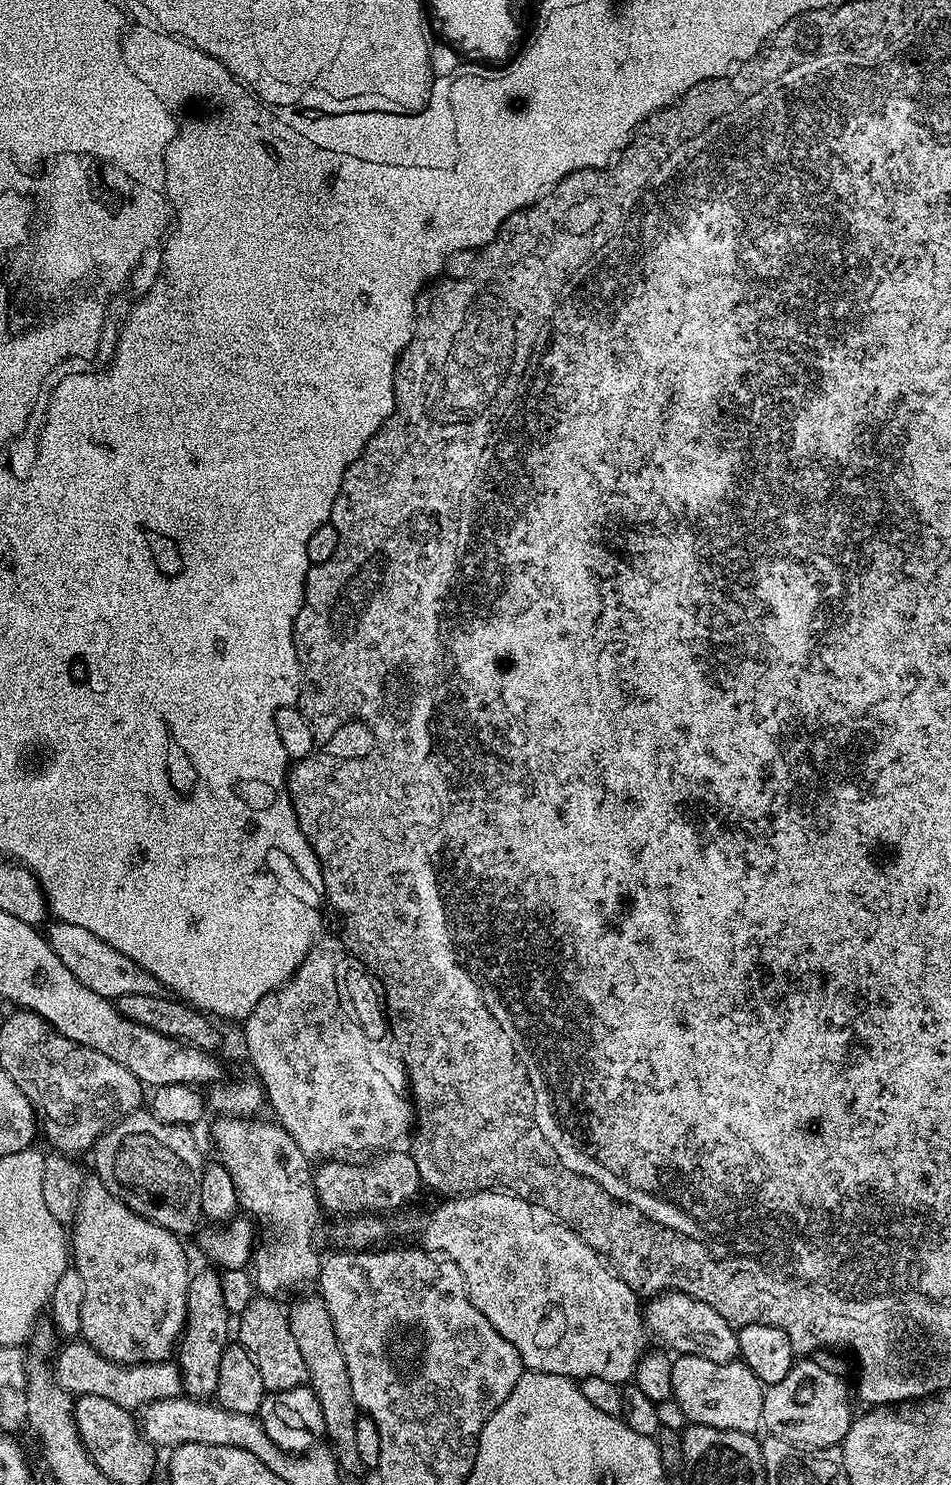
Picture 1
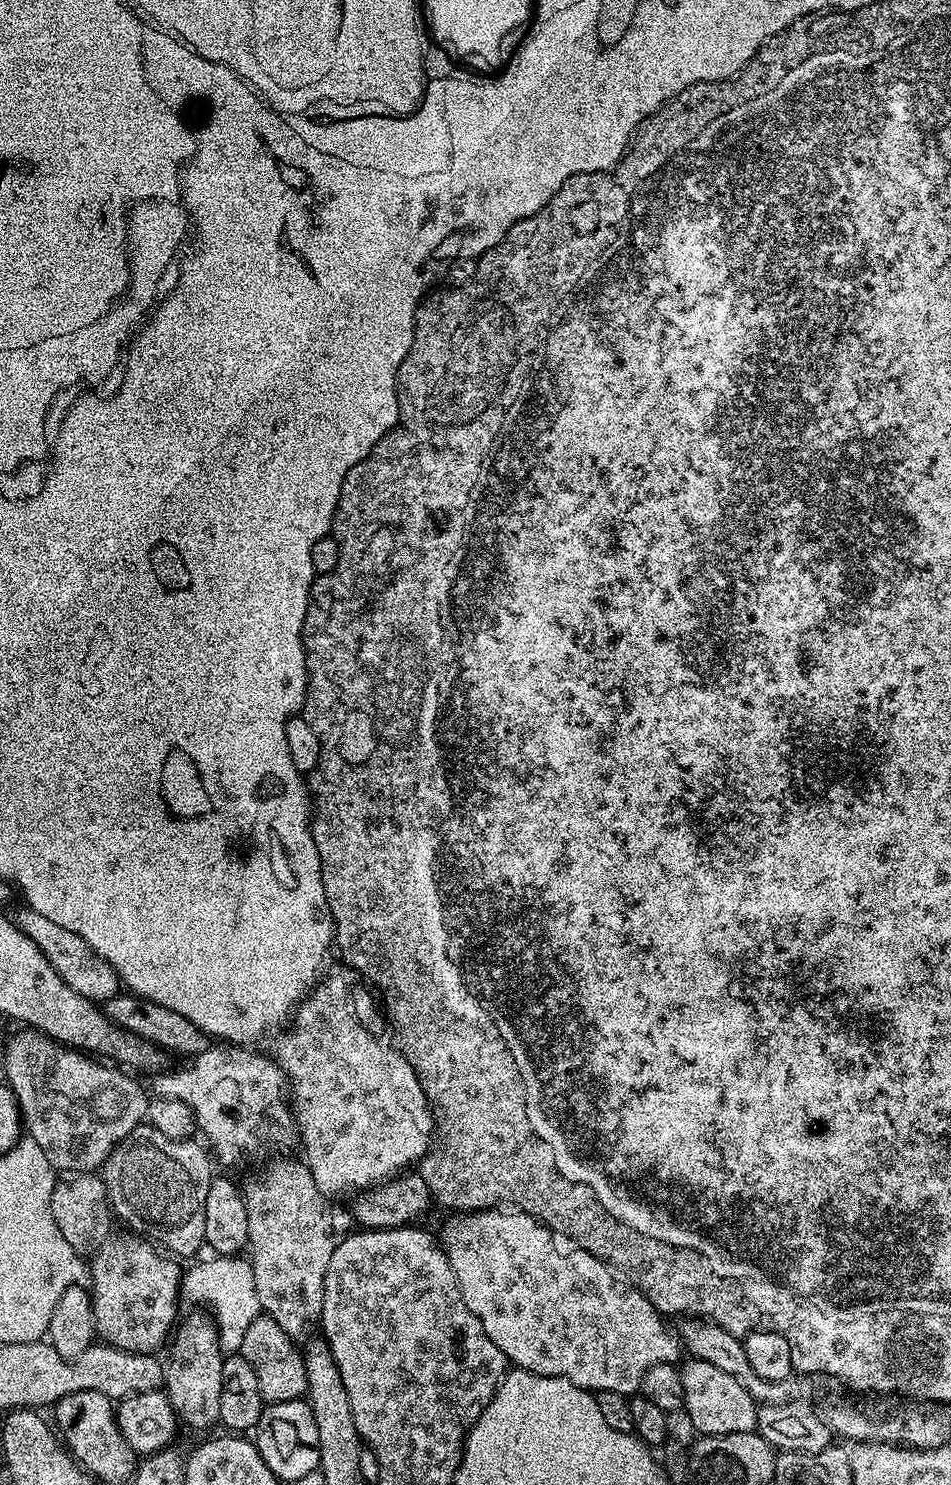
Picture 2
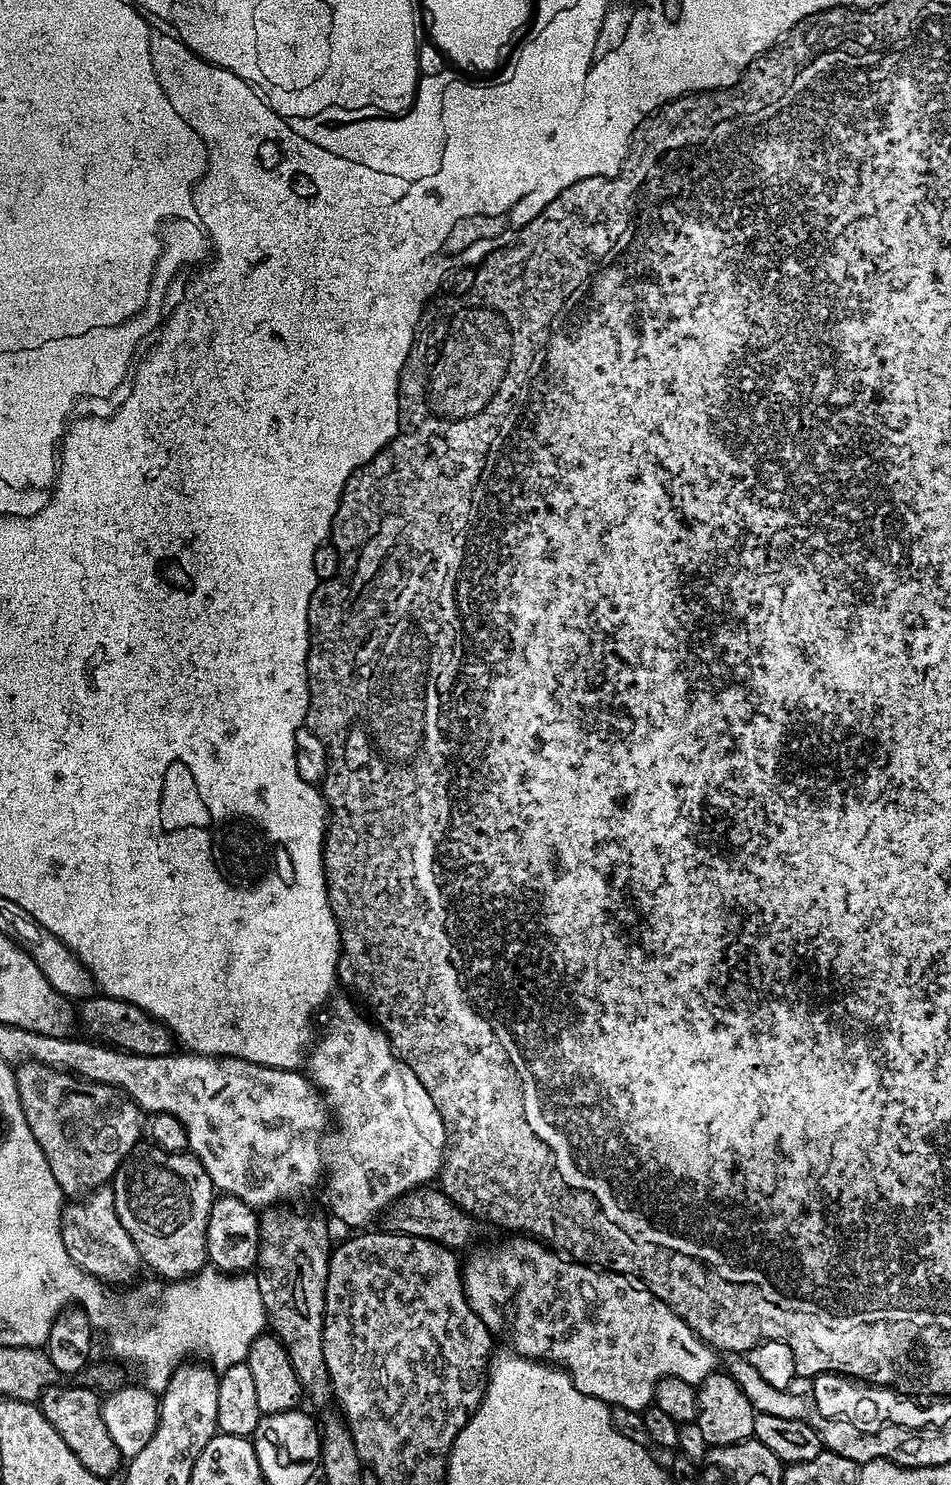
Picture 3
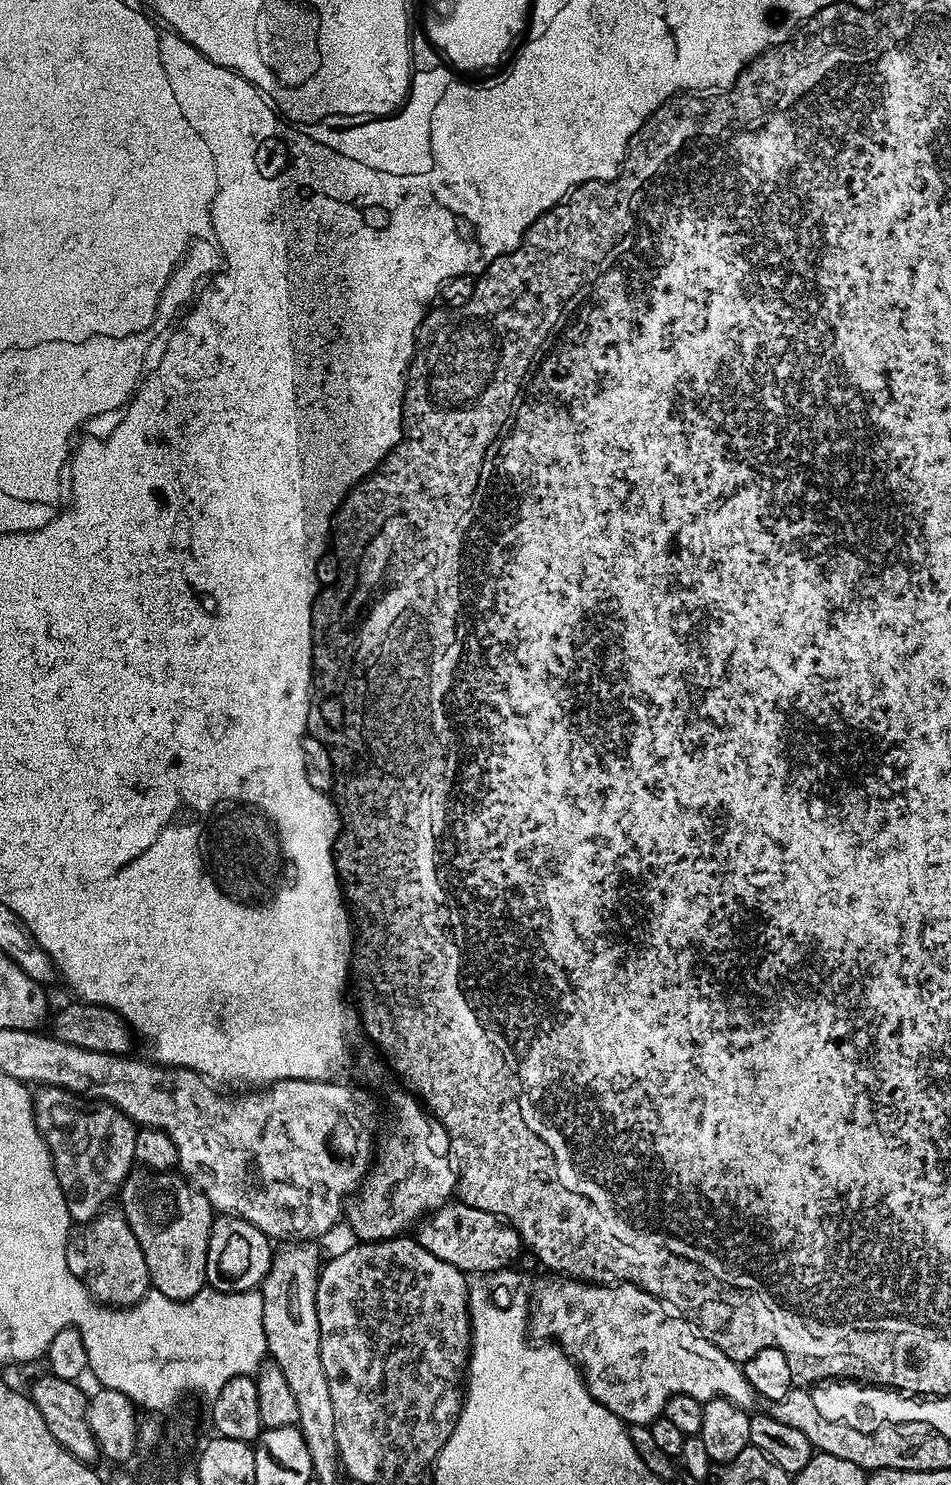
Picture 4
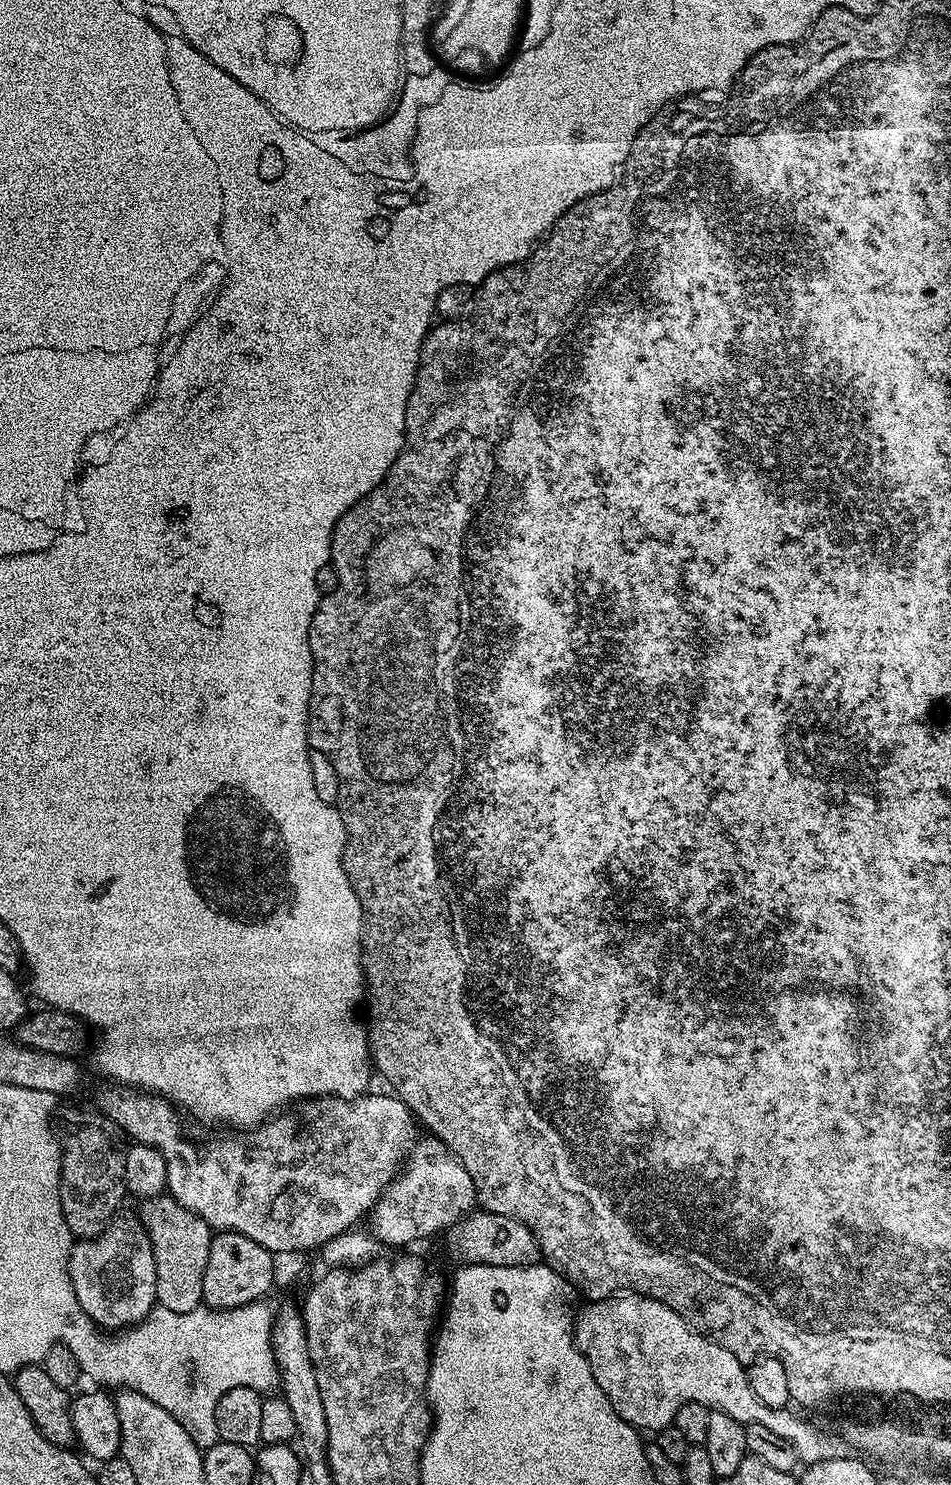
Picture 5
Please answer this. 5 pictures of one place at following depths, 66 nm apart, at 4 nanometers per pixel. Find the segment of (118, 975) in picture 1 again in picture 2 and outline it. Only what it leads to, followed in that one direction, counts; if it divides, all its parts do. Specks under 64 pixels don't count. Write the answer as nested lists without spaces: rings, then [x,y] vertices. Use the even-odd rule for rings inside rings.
[[[20,906],[20,909],[14,913],[14,919],[22,934],[26,934],[26,938],[30,938],[30,942],[34,942],[34,946],[38,946],[42,954],[46,954],[50,966],[58,970],[62,982],[70,986],[70,990],[78,990],[82,998],[97,1002],[121,995],[122,985],[116,971],[86,941],[78,938],[78,934],[55,925],[54,922],[50,922],[50,918],[42,918],[42,914],[27,906]]]

